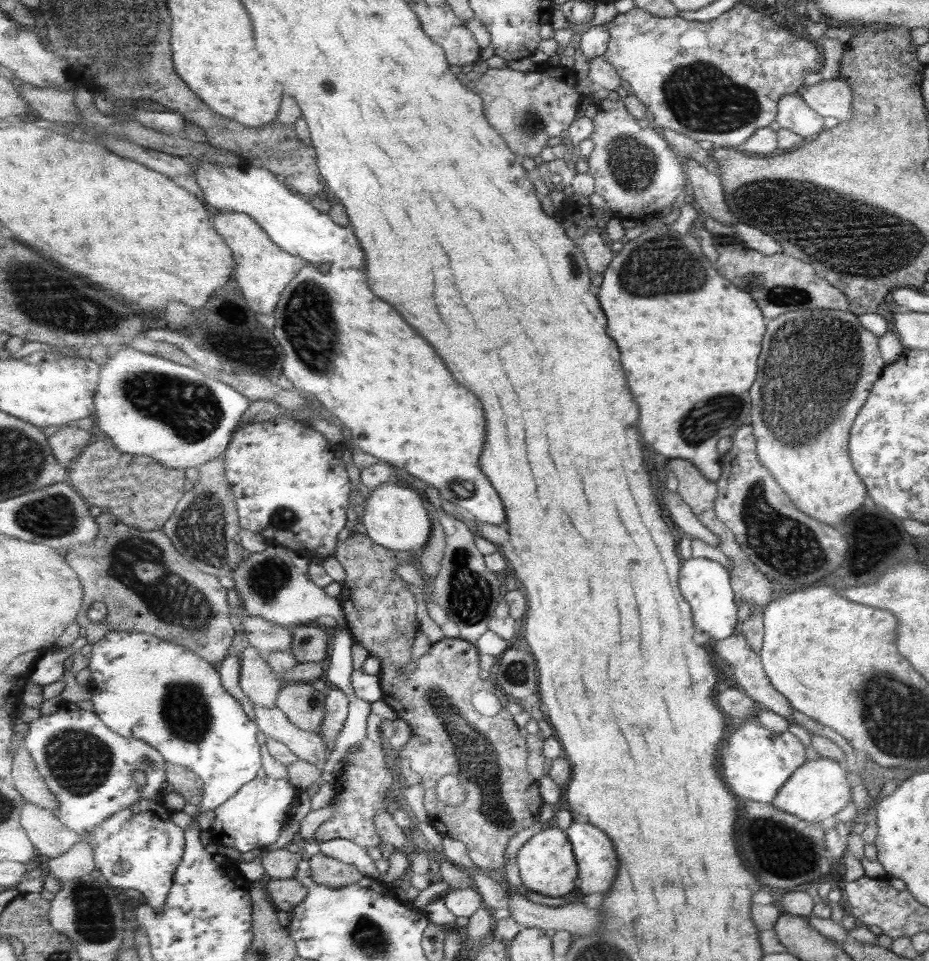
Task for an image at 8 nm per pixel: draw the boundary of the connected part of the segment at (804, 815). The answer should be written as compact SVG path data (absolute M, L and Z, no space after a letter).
M821 756L818 759L806 759L784 782L770 805L777 810L788 811L789 814L807 822L828 823L836 812L851 801L850 786L853 782L853 772L847 771L842 762Z

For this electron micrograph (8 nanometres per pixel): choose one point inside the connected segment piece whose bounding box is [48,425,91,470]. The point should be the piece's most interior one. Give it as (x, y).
(70, 441)

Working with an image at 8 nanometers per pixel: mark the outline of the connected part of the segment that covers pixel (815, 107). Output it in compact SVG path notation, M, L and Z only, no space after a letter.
M821 80L813 86L802 86L797 94L809 109L823 118L831 116L838 122L847 122L853 115L851 89L841 80Z

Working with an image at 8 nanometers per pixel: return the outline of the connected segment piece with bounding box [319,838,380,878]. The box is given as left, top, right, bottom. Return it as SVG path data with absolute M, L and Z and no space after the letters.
M337 838L319 843L320 852L329 855L331 858L341 859L355 865L365 877L380 878L379 870L375 866L375 860L367 854L367 850L351 840Z

